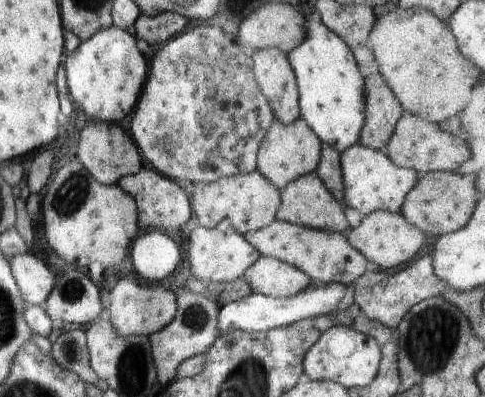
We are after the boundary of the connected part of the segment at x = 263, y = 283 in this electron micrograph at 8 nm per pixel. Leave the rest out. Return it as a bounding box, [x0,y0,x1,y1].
[244,255,314,298]

